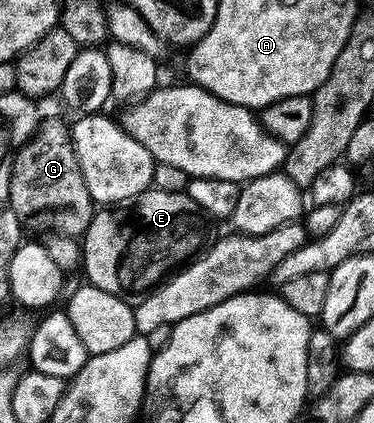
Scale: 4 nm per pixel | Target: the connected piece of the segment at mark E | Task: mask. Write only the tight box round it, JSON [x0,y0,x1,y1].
[80,188,212,304]

